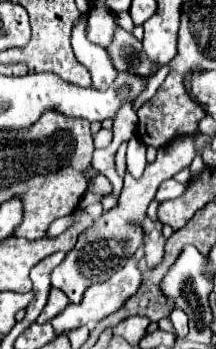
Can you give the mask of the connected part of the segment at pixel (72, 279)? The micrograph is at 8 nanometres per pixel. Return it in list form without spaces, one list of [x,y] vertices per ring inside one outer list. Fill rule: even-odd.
[[[183,136],[167,144],[165,148],[159,148],[157,160],[153,164],[145,166],[145,172],[141,178],[133,178],[129,172],[125,172],[125,184],[119,196],[117,206],[113,206],[109,212],[103,212],[91,228],[87,228],[75,248],[65,256],[65,260],[53,268],[51,272],[51,282],[55,288],[63,290],[65,296],[77,304],[83,296],[83,292],[95,284],[95,282],[105,282],[117,272],[117,268],[125,266],[125,260],[137,252],[137,248],[143,242],[143,230],[139,222],[145,218],[149,202],[155,198],[155,192],[159,184],[167,178],[173,178],[181,168],[189,166],[191,160],[195,158],[195,146],[193,146],[193,136]]]

